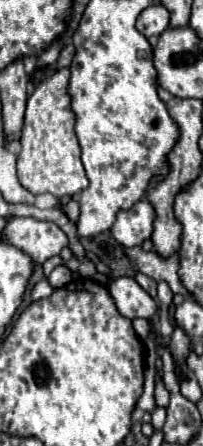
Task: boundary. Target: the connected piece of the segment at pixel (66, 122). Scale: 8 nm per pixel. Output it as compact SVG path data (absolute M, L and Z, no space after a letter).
M60 69L52 77L42 79L34 87L34 93L28 97L20 137L22 151L18 157L18 177L32 195L50 193L56 199L64 199L74 197L88 187L86 171L80 159L80 145L74 135L74 111L70 111L68 81L70 71Z

